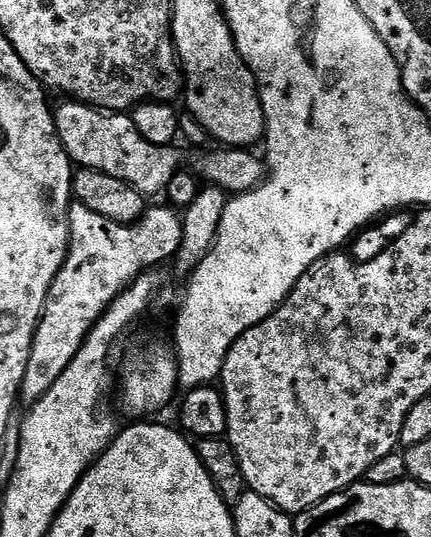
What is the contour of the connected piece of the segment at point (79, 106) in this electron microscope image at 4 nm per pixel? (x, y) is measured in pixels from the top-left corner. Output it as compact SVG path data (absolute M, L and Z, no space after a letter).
M66 100L62 107L54 110L54 123L58 129L58 135L62 141L62 147L75 167L96 172L108 172L108 176L116 176L116 180L124 180L132 184L142 194L153 196L161 195L166 189L168 180L172 180L174 173L179 170L178 154L173 145L157 146L148 144L144 136L136 128L133 117L126 112L107 112L98 109L97 106L88 106L77 100Z

